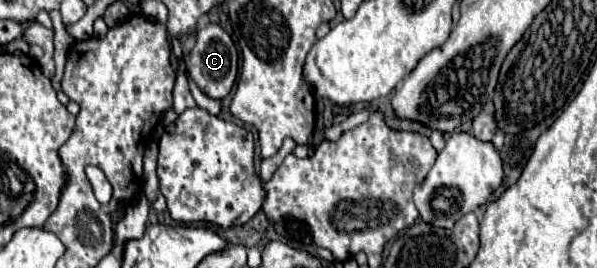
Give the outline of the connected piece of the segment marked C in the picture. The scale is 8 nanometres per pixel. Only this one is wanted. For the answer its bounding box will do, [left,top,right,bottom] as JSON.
[188,22,238,100]

